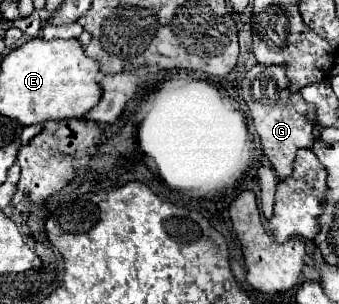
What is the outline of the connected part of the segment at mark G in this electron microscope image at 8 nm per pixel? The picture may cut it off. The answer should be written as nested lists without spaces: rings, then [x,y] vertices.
[[[257,63],[253,69],[249,69],[245,73],[245,77],[241,81],[241,89],[243,89],[243,99],[249,107],[255,131],[261,137],[263,151],[269,157],[269,161],[273,163],[279,179],[285,179],[285,177],[289,177],[289,173],[293,169],[295,151],[303,149],[303,147],[313,147],[315,135],[313,135],[313,125],[307,121],[307,117],[303,117],[301,113],[297,113],[291,107],[289,89],[277,87],[279,79],[287,79],[285,67],[281,67],[281,65],[265,67],[265,65]]]

